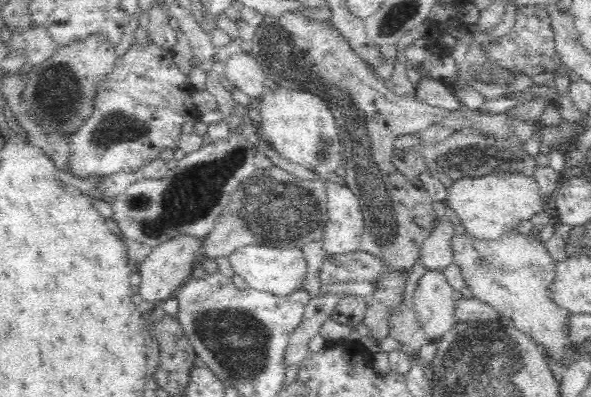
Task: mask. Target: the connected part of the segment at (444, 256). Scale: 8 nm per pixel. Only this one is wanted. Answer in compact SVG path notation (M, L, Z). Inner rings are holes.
M448 219L434 222L434 229L423 241L420 251L419 263L429 269L445 269L447 265L454 263L454 251L452 239L456 236L455 229Z

